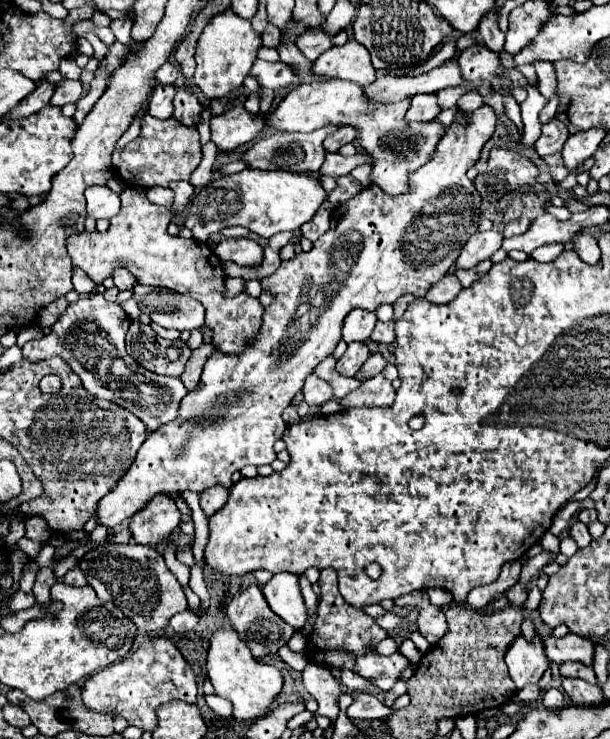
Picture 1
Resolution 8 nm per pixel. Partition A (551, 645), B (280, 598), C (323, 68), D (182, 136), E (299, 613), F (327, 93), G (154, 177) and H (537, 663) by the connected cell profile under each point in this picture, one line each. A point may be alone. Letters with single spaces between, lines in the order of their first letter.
A
B E
C
D G
F
H

